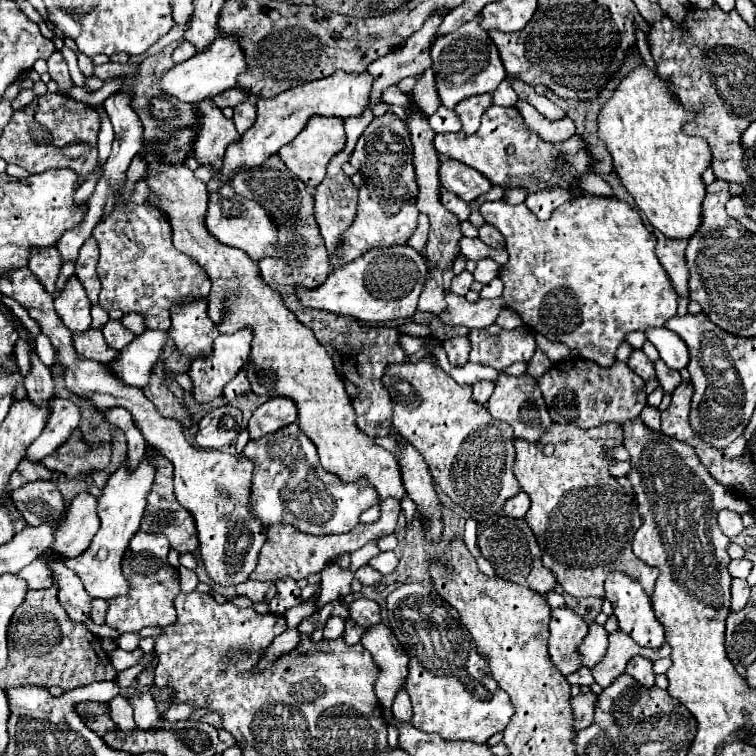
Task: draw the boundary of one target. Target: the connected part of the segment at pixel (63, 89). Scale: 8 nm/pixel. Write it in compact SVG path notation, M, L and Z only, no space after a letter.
M59 50L51 54L51 58L47 60L47 66L49 66L51 80L57 82L57 86L59 86L59 94L69 96L69 90L73 88L73 80L71 80L71 76L69 76L69 70L67 70L65 58L61 56Z

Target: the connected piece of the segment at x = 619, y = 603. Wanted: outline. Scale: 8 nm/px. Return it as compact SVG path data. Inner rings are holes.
M613 572L607 576L607 600L613 604L613 614L617 616L619 628L629 634L639 646L645 648L661 648L665 642L665 634L663 634L663 626L659 624L659 620L655 620L653 608L651 608L651 600L649 596L645 596L643 588L639 582L631 580L629 576L621 574L621 572Z

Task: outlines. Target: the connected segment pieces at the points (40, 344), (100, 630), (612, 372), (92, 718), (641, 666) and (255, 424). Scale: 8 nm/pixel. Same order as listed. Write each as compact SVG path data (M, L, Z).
M39 332L37 338L35 338L35 342L37 342L37 354L39 354L41 362L43 362L47 368L51 368L53 362L55 362L55 348L51 346L49 338L47 338L43 332Z
M91 620L91 624L87 624L87 630L89 630L91 634L97 634L99 638L117 638L117 636L119 636L119 632L107 628L105 624L95 624L93 620Z
M579 358L563 360L553 364L551 370L537 380L537 384L553 422L575 424L579 428L593 428L609 422L625 424L627 420L637 418L647 402L645 380L623 362L615 362L611 368L599 368L599 364Z
M81 702L75 706L75 712L83 718L87 728L91 728L95 734L105 736L111 730L117 730L115 722L111 720L111 710L109 704L101 702Z
M635 656L629 660L625 674L629 674L633 680L637 680L645 688L651 688L655 682L655 672L653 672L651 660L641 658L641 656Z
M277 396L277 398L269 398L265 404L261 404L251 420L249 420L249 434L251 438L261 438L269 432L275 432L287 424L297 422L297 408L295 402L287 400L285 396Z

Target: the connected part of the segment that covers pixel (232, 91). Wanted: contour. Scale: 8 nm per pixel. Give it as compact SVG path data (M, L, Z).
M229 88L227 92L221 92L219 96L215 96L213 102L217 104L217 108L225 108L225 106L235 106L235 104L239 104L239 102L245 100L245 98L247 98L247 94L245 94L243 90L239 90L239 88Z

